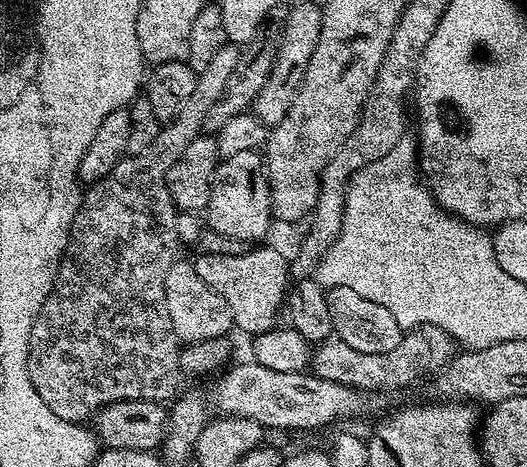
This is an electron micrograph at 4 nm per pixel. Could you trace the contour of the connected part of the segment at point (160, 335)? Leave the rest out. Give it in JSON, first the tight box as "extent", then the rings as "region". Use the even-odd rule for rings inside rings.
{"extent":[27,41,241,424],"region":[[[226,41],[219,53],[211,57],[207,69],[197,72],[191,97],[187,97],[177,116],[162,126],[159,137],[155,137],[143,153],[122,157],[107,177],[92,184],[81,196],[81,204],[69,226],[69,244],[65,246],[61,268],[35,317],[27,353],[27,369],[35,393],[39,393],[39,397],[47,401],[47,409],[63,421],[84,424],[108,403],[128,399],[169,401],[182,386],[182,344],[171,325],[171,313],[167,313],[165,292],[167,273],[178,258],[179,250],[175,233],[175,217],[179,212],[167,189],[167,173],[171,165],[179,161],[183,149],[202,134],[207,112],[223,97],[223,89],[231,73],[235,73],[235,65],[239,65],[241,53],[238,44]]]}

